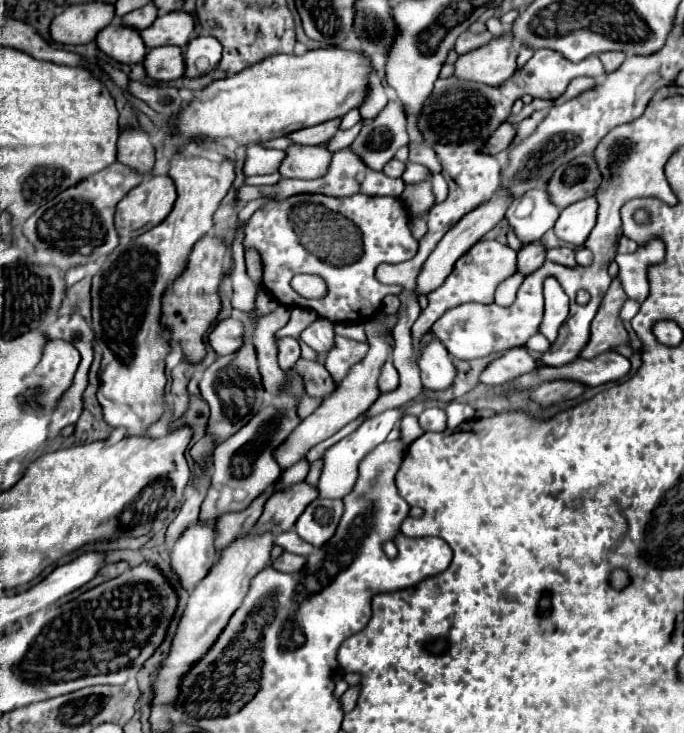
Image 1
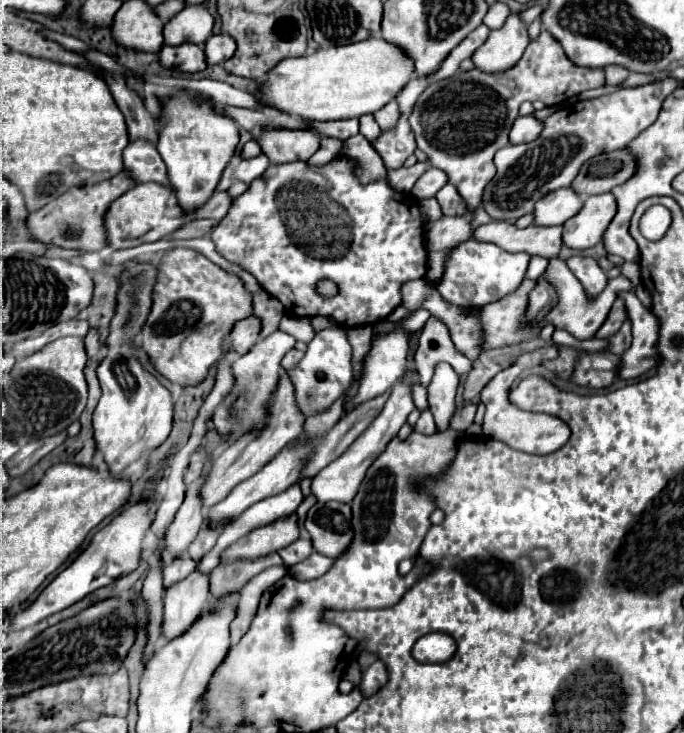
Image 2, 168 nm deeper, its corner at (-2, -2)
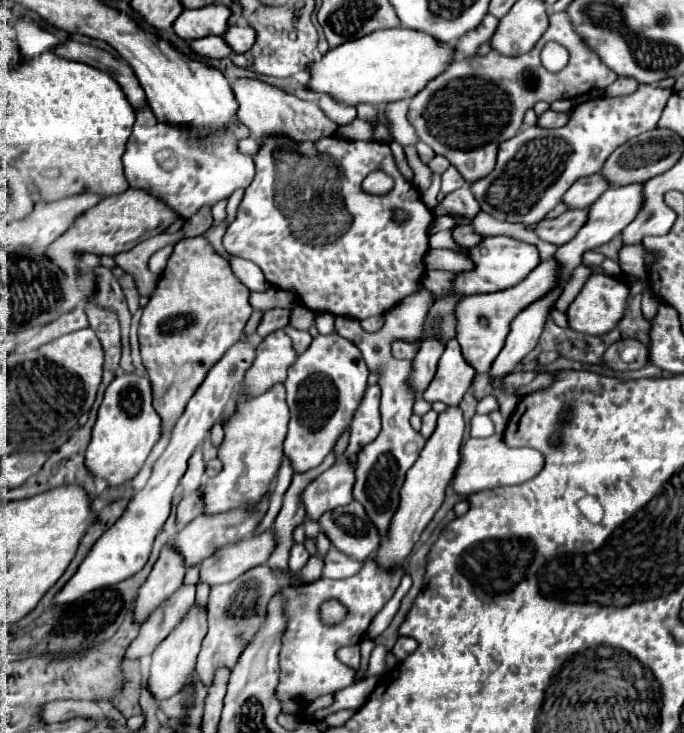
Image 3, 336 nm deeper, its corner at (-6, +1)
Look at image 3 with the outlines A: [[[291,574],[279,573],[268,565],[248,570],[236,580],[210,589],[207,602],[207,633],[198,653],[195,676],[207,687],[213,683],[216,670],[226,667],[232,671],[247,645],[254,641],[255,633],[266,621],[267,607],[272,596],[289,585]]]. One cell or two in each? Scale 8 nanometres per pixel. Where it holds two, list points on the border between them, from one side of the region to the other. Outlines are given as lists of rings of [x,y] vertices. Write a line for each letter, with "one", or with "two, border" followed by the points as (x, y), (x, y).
A: one

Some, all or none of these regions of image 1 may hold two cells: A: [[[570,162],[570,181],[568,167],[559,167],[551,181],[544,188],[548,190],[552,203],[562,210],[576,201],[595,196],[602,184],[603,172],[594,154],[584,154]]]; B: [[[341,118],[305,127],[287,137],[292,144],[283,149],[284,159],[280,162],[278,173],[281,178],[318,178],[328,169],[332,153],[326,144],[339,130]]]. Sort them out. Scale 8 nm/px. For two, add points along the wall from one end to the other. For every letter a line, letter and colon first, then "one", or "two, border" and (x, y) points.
A: one
B: two, border (292, 142), (308, 145), (325, 145)

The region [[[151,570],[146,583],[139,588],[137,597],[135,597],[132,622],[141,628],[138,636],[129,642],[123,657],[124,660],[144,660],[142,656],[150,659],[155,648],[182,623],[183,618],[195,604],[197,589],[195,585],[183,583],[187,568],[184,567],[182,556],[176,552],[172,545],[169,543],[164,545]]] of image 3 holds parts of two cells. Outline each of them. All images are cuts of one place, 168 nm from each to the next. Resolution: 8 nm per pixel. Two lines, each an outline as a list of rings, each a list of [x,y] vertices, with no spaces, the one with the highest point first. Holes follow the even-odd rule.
[[[166,543],[151,570],[135,597],[132,622],[138,626],[143,626],[151,614],[182,587],[187,568],[184,567],[182,556]]]
[[[183,583],[182,587],[165,600],[141,626],[138,636],[129,642],[123,659],[144,660],[142,656],[150,659],[155,648],[182,623],[183,618],[190,612],[192,605],[195,604],[196,591],[195,585]]]

